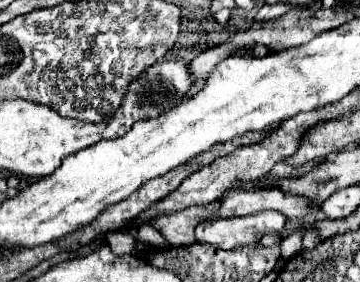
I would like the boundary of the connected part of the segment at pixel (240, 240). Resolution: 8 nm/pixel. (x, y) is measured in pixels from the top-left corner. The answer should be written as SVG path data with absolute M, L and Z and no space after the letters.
M264 211L246 217L218 219L218 223L198 223L196 241L210 243L220 249L234 249L238 245L254 245L264 233L282 231L286 217L278 211Z

